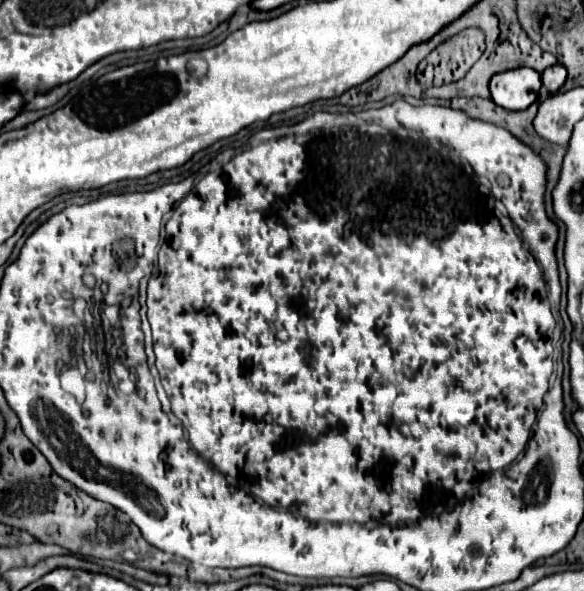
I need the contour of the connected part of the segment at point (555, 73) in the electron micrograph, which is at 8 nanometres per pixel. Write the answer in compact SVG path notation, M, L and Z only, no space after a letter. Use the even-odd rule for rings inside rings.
M554 64L552 68L546 68L546 70L542 72L542 84L544 84L544 88L546 88L548 92L552 92L552 94L562 88L564 80L566 80L566 68L560 66L560 64Z

